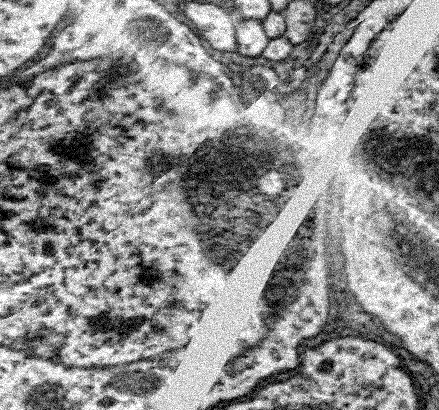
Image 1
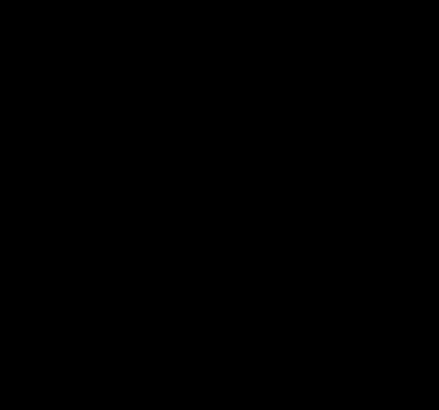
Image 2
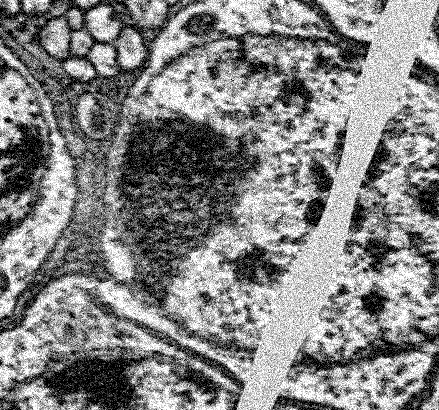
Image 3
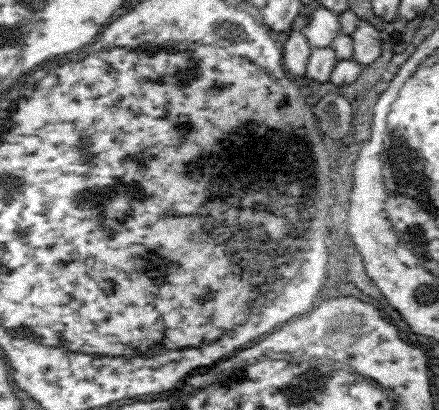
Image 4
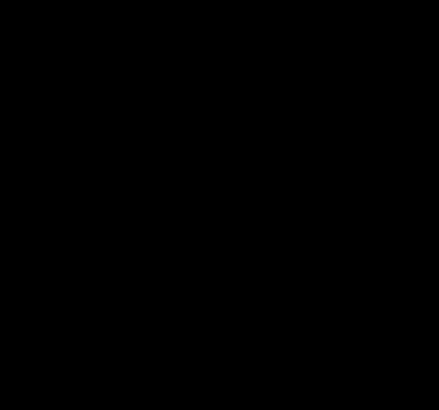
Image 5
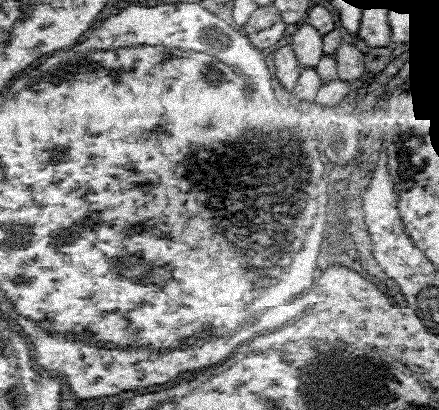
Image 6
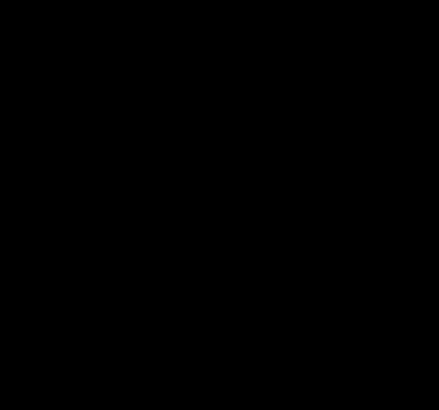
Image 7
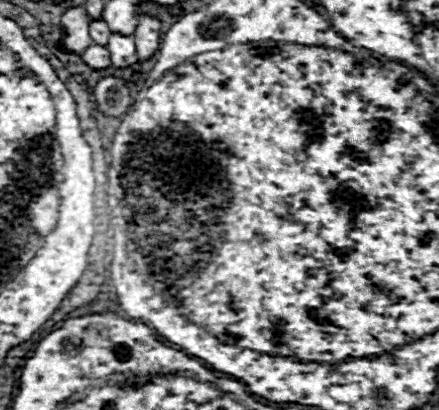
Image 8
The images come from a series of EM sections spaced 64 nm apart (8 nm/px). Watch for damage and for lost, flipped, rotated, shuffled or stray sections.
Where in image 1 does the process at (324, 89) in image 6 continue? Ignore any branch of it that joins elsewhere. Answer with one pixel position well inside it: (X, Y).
(279, 49)

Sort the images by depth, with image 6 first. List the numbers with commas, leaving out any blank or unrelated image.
6, 3, 4, 8, 1

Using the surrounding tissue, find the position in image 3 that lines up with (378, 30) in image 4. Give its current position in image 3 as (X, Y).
(44, 17)

